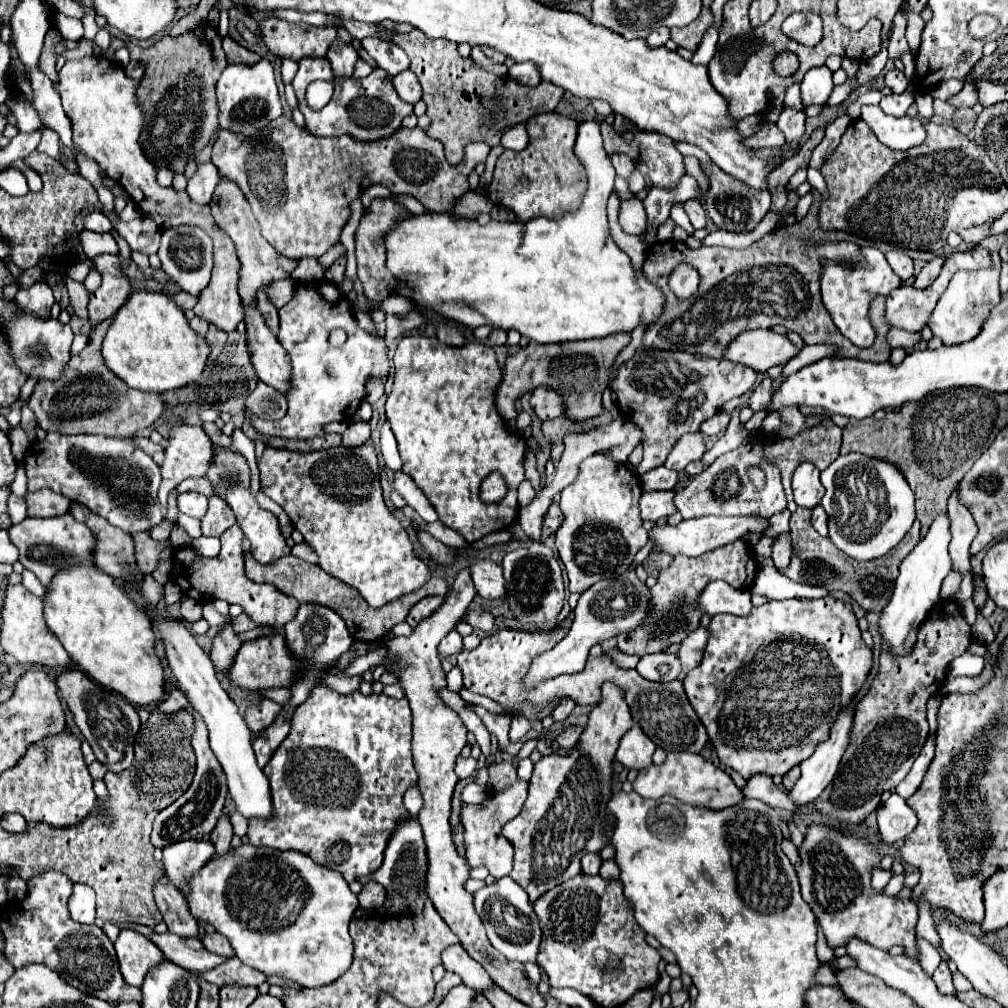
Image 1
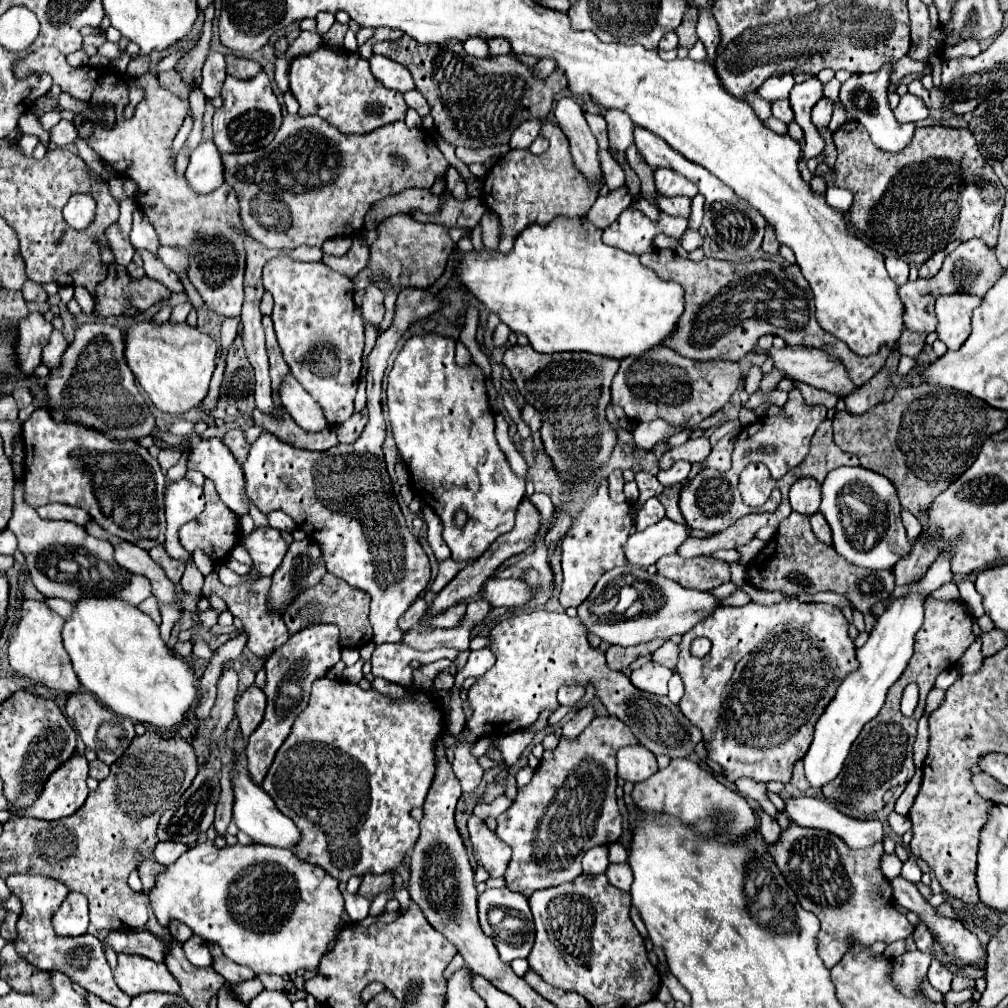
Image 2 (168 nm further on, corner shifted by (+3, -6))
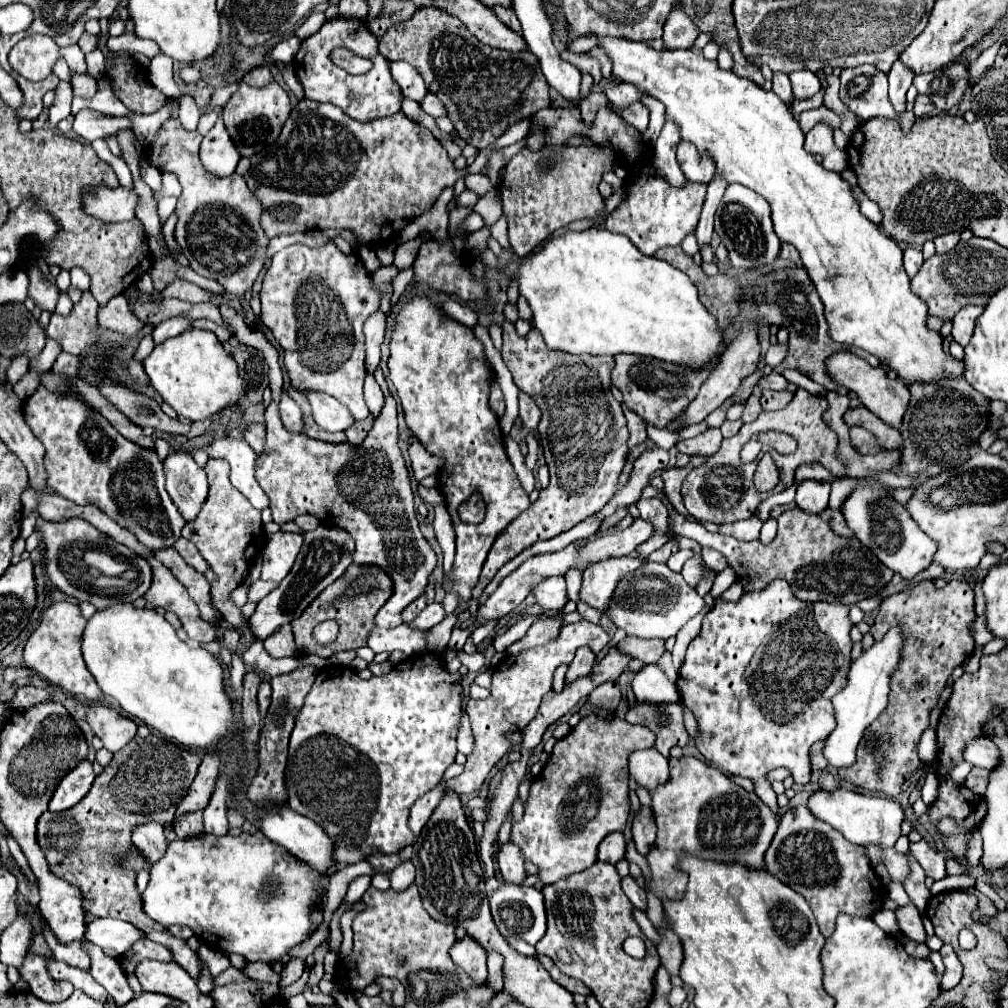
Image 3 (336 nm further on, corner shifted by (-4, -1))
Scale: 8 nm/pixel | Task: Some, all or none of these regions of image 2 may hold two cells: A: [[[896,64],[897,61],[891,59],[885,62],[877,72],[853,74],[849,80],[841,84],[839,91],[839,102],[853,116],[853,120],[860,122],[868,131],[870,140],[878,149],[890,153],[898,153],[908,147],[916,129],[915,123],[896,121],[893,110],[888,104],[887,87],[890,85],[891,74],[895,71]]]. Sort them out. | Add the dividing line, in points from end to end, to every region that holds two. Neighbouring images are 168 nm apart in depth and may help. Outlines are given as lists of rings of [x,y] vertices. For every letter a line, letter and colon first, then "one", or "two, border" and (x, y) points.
A: one

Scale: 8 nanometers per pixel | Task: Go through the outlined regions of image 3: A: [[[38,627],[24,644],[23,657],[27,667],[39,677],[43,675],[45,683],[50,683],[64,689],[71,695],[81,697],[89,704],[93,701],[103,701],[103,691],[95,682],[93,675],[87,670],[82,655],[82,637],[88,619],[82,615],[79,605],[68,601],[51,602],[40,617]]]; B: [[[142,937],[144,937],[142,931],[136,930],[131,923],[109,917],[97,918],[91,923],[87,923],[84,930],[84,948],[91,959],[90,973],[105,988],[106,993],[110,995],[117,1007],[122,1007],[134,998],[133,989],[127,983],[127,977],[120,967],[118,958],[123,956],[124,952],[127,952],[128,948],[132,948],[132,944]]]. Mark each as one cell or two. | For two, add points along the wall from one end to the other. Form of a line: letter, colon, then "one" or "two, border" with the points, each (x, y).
A: one
B: two, border (85, 941), (92, 942), (105, 954), (117, 958)

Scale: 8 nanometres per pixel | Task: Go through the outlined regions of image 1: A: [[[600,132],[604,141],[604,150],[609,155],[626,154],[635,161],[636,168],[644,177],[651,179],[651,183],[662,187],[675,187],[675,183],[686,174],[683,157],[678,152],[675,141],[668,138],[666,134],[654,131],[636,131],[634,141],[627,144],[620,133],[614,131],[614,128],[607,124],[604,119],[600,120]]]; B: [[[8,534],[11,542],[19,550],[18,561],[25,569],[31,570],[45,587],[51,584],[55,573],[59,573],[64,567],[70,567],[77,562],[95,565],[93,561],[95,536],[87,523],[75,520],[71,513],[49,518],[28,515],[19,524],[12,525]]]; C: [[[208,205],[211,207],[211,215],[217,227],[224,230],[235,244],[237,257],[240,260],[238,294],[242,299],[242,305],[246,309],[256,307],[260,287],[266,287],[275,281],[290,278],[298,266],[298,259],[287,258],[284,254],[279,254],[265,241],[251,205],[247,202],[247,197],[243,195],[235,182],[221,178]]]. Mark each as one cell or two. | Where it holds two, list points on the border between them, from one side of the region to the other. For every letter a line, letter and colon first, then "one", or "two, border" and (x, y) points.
A: one
B: one
C: one

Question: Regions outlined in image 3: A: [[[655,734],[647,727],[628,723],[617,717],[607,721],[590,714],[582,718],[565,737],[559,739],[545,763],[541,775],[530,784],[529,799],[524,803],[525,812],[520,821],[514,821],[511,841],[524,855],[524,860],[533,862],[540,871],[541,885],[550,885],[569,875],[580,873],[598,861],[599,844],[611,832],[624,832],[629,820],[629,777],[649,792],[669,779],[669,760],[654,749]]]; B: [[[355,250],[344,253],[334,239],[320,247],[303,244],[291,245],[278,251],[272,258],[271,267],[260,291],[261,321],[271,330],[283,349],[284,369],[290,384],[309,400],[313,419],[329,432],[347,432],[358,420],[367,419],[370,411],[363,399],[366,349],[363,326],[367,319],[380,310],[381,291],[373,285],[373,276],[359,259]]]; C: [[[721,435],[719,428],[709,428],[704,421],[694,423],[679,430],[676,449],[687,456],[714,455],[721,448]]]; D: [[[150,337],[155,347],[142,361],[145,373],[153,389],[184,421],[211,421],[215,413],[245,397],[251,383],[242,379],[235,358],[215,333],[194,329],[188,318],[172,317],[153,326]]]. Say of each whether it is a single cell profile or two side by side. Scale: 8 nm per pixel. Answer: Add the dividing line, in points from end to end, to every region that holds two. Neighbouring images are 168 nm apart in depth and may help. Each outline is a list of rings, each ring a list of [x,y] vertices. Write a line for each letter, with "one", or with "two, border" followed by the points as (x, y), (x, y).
A: two, border (653, 747), (640, 748), (629, 755), (627, 770), (630, 775)
B: two, border (305, 393), (317, 391), (330, 394), (339, 400), (356, 420)
C: two, border (709, 428), (693, 436), (678, 443)
D: two, border (191, 326), (173, 337), (155, 346)

